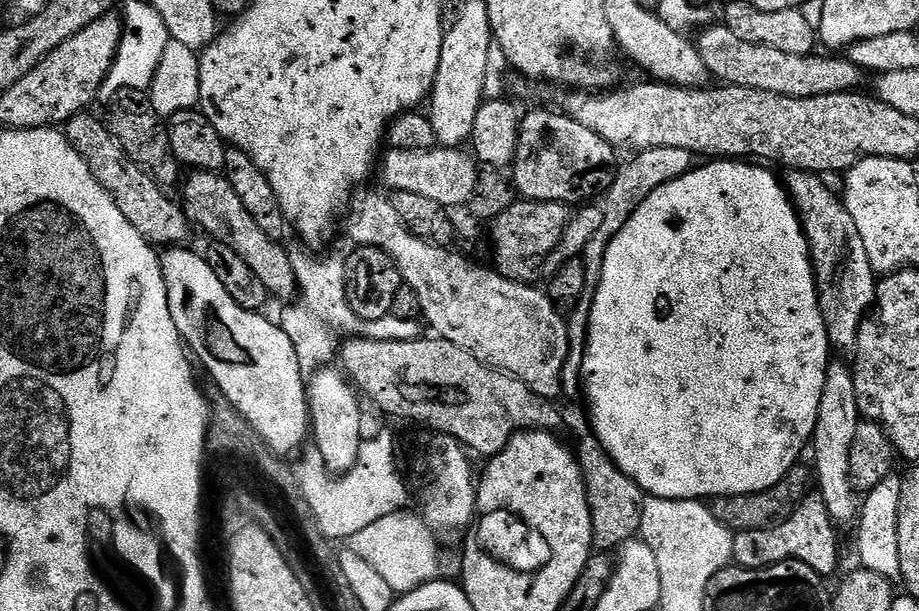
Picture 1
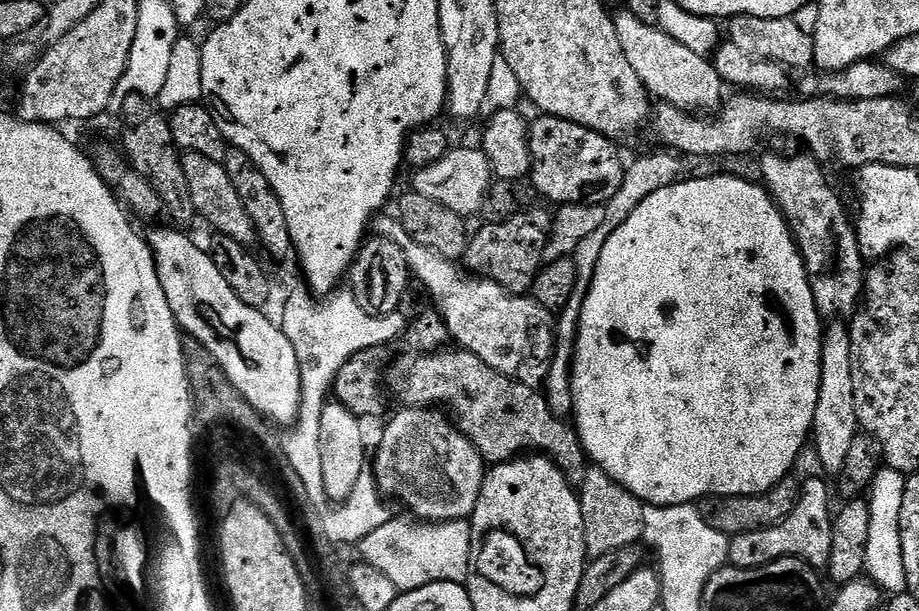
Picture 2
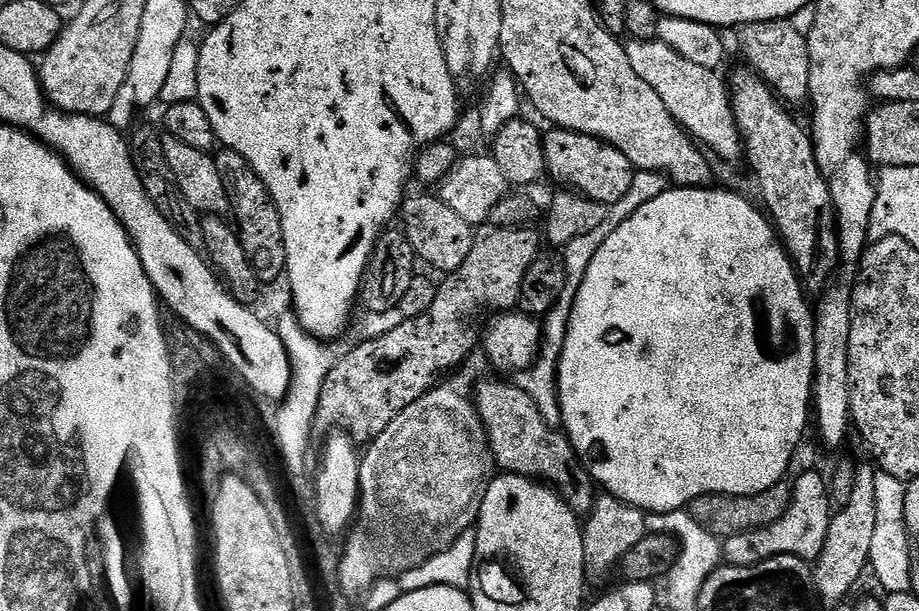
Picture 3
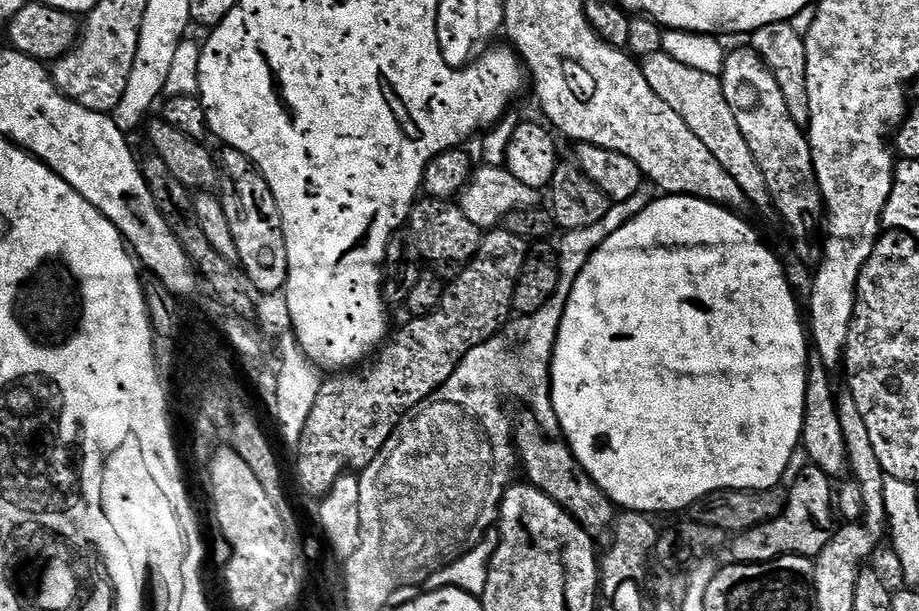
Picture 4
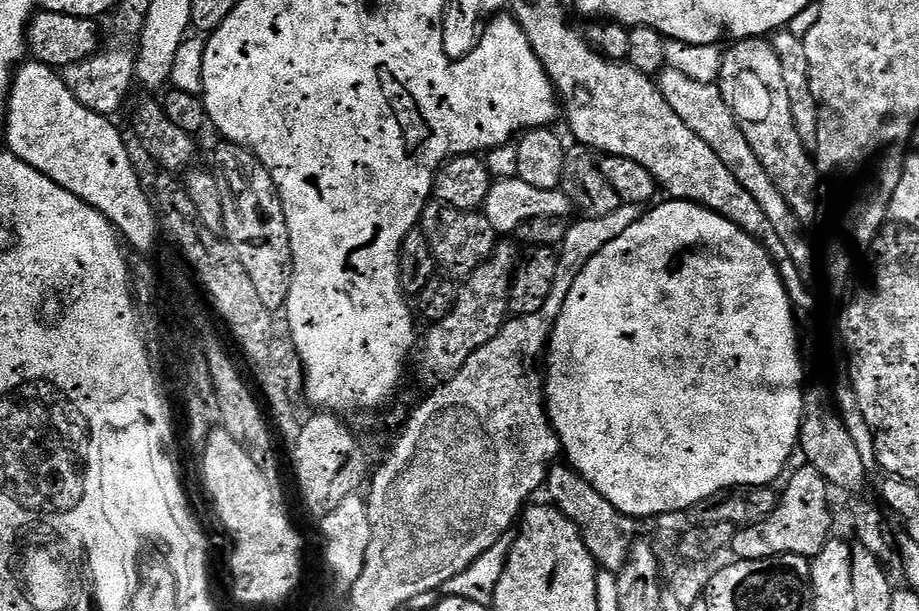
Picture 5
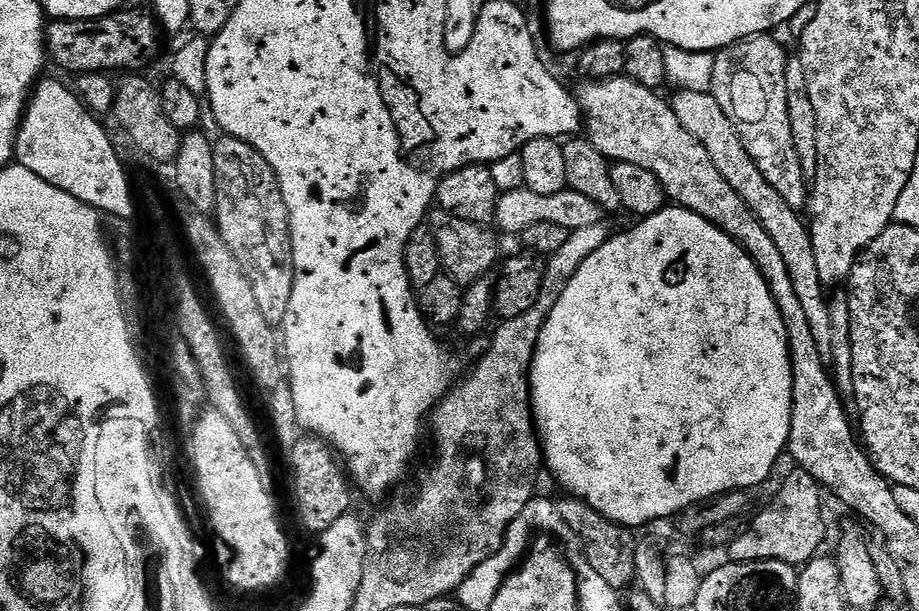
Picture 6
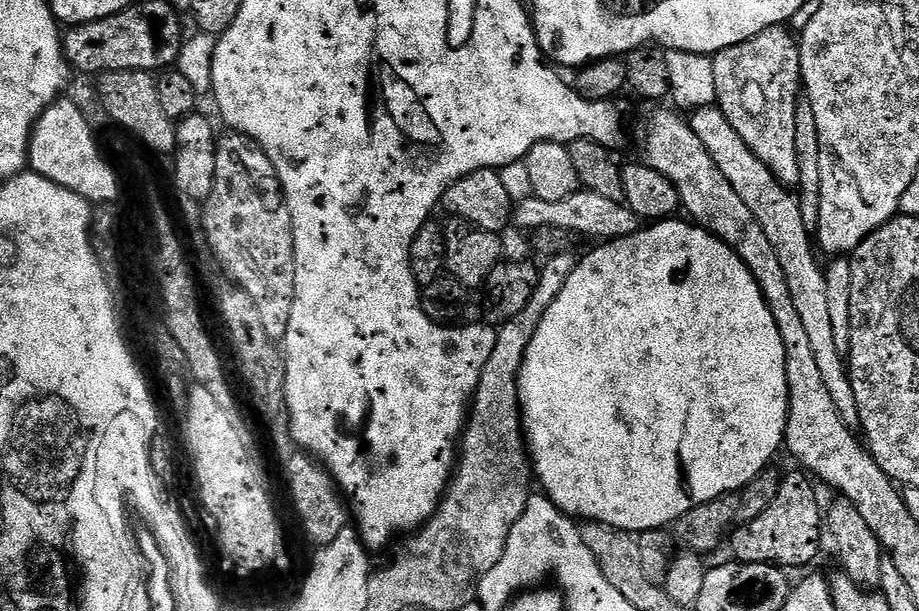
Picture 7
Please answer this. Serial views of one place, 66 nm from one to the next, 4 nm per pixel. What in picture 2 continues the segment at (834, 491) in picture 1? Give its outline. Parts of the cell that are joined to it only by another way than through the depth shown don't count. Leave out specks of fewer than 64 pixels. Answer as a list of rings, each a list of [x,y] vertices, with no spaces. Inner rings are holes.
[[[832,322],[825,327],[822,342],[822,378],[818,386],[818,406],[810,433],[811,443],[816,443],[816,456],[826,471],[838,474],[846,462],[846,454],[858,434],[856,403],[854,402],[854,370],[850,362],[849,325]]]

